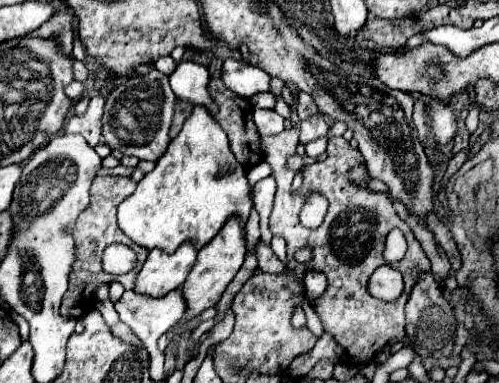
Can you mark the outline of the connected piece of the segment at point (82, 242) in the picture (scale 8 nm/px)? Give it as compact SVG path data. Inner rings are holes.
M95 176L93 186L89 190L91 202L89 202L87 210L83 210L83 214L79 214L77 222L69 228L71 234L73 234L73 240L75 240L75 262L73 262L73 272L69 276L69 288L67 288L67 292L65 292L62 298L59 309L60 314L65 318L79 318L85 312L89 312L91 306L93 306L95 290L101 284L109 284L109 282L115 282L117 280L117 282L121 282L125 286L125 290L131 290L133 288L135 276L141 270L141 266L143 266L149 250L137 246L133 240L129 240L119 230L117 220L115 220L115 210L117 210L117 204L121 200L125 200L127 196L131 196L135 192L135 186L137 184L131 178L121 178L121 176ZM109 244L125 244L131 250L135 250L137 262L135 262L135 266L133 266L131 272L127 272L123 276L111 276L111 274L103 272L103 268L101 268L101 254L103 254L103 250Z

